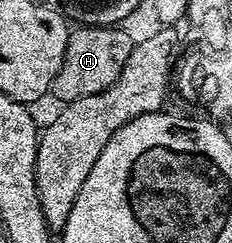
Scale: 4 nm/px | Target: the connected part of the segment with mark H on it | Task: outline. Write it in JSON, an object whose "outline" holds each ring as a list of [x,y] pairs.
{"outline":[[[120,26],[72,27],[67,34],[65,58],[61,70],[57,70],[57,78],[53,78],[50,95],[63,104],[71,104],[77,98],[89,98],[89,94],[109,90],[109,86],[121,78],[121,70],[125,70],[125,62],[129,62],[129,54],[135,45]]]}

